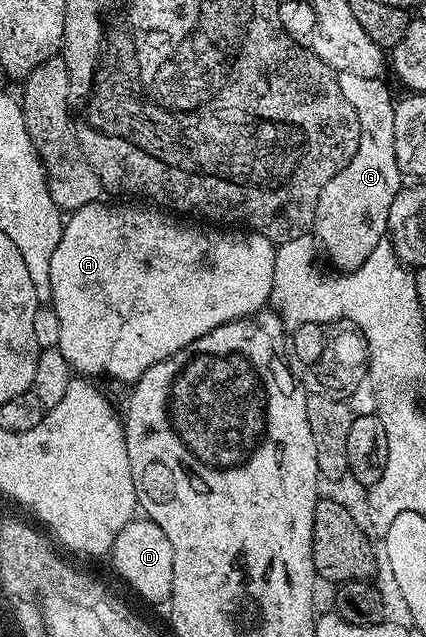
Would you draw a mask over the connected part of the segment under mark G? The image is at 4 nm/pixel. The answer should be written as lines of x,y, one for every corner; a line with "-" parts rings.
338,72
340,93
348,97
352,109
356,109
356,121
360,121
360,145
356,145
356,153
352,153
352,161
324,185
320,193
320,201
316,205
316,217
312,234
317,246
326,250
326,255
335,263
339,272
355,271
368,259
368,253
376,249
378,243
387,238
388,213
392,209
392,201
404,186
402,170
396,165
396,145
394,144
394,104
390,99
390,91
382,84
381,78
359,77
357,73

